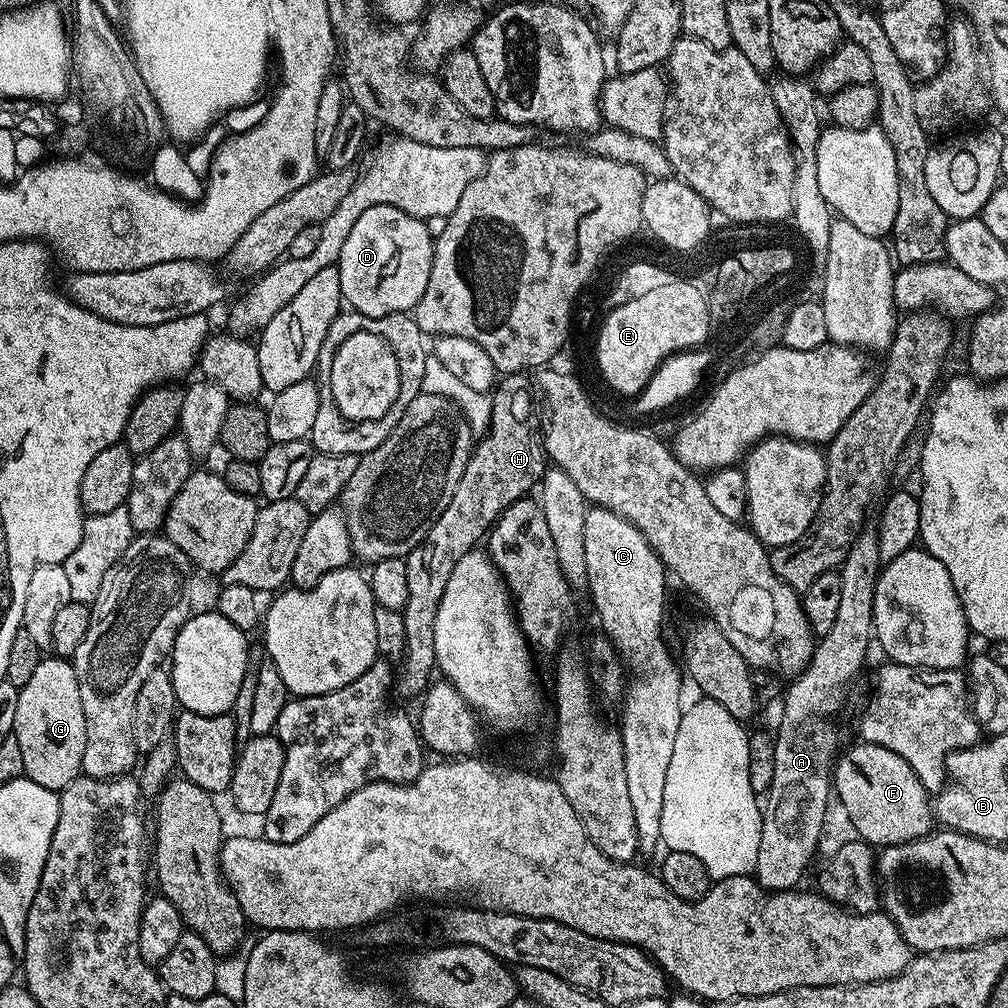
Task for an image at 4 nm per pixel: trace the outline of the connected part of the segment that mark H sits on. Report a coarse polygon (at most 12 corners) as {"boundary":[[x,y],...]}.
{"boundary":[[523,372],[499,377],[488,431],[442,518],[406,557],[394,692],[437,671],[434,621],[454,566],[544,479]]}

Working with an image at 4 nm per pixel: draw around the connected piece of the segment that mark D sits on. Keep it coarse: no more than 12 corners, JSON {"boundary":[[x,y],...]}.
{"boundary":[[370,206],[340,255],[342,297],[383,321],[426,294],[425,221]]}

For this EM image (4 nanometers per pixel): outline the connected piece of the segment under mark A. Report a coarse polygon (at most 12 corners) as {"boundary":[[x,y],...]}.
{"boundary":[[875,531],[784,696],[754,879],[790,892],[834,796],[848,683],[874,644]]}

